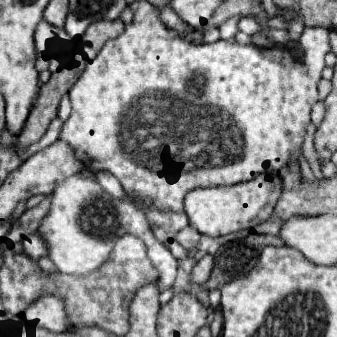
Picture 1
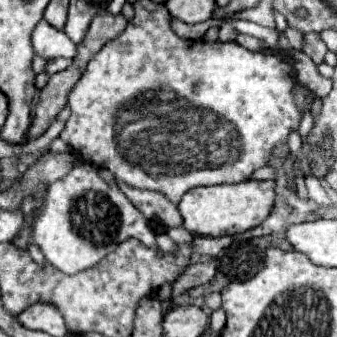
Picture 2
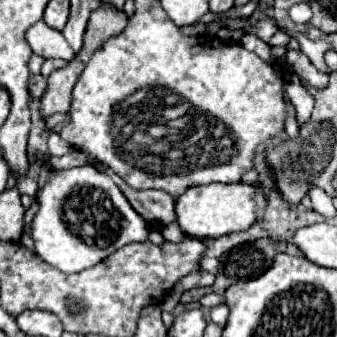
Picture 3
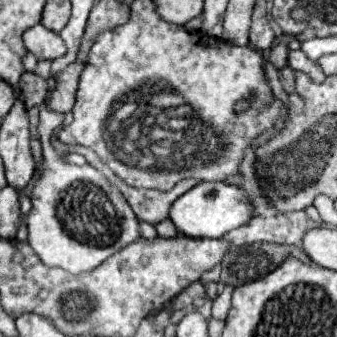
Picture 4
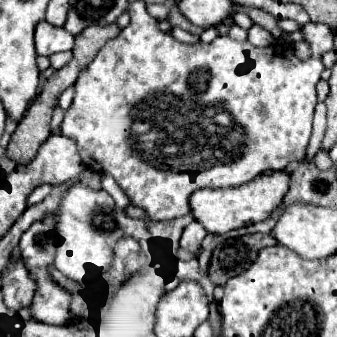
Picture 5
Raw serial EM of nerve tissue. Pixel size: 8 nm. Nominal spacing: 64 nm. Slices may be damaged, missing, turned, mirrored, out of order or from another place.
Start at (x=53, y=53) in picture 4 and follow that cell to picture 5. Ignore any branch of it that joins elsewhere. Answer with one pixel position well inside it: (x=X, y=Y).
(x=50, y=40)

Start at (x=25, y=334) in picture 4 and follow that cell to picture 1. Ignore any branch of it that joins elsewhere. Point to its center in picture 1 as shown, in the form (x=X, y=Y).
(x=49, y=313)

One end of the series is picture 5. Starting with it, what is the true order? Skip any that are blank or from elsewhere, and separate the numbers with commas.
5, 1, 2, 3, 4

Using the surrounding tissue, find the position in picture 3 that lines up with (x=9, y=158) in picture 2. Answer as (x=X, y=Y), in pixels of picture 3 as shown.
(x=9, y=158)

